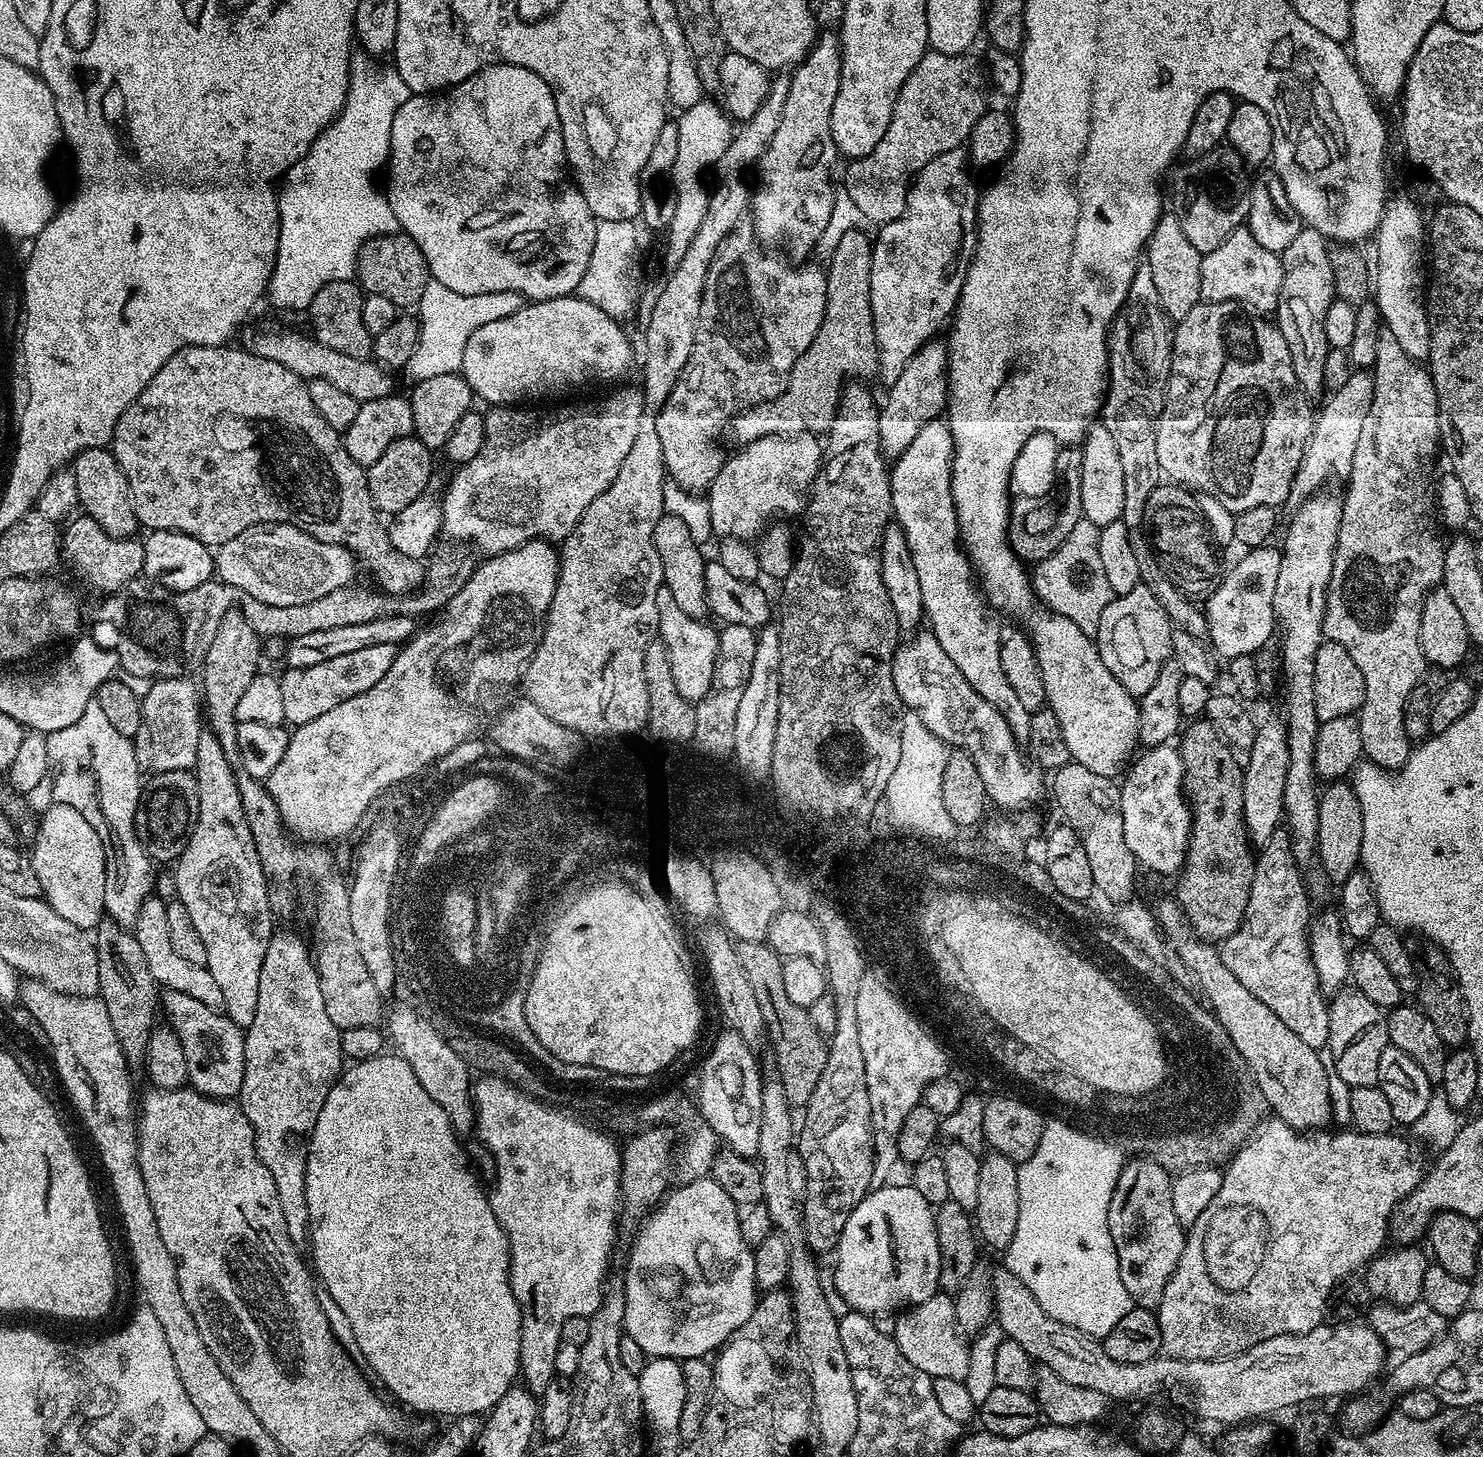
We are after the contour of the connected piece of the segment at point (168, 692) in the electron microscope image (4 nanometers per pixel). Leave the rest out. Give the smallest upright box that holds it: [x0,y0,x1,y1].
[141,677,202,772]

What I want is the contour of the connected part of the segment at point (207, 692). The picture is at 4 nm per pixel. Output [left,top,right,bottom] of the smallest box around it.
[202,610,262,757]

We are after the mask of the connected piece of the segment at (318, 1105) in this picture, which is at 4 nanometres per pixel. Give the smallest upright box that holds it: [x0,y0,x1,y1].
[238,934,346,1246]

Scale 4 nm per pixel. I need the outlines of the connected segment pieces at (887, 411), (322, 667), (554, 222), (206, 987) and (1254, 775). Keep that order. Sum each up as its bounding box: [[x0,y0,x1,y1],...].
[[878,343,948,457],[279,644,397,726],[387,64,598,302],[134,894,224,1011],[1242,719,1290,845]]

